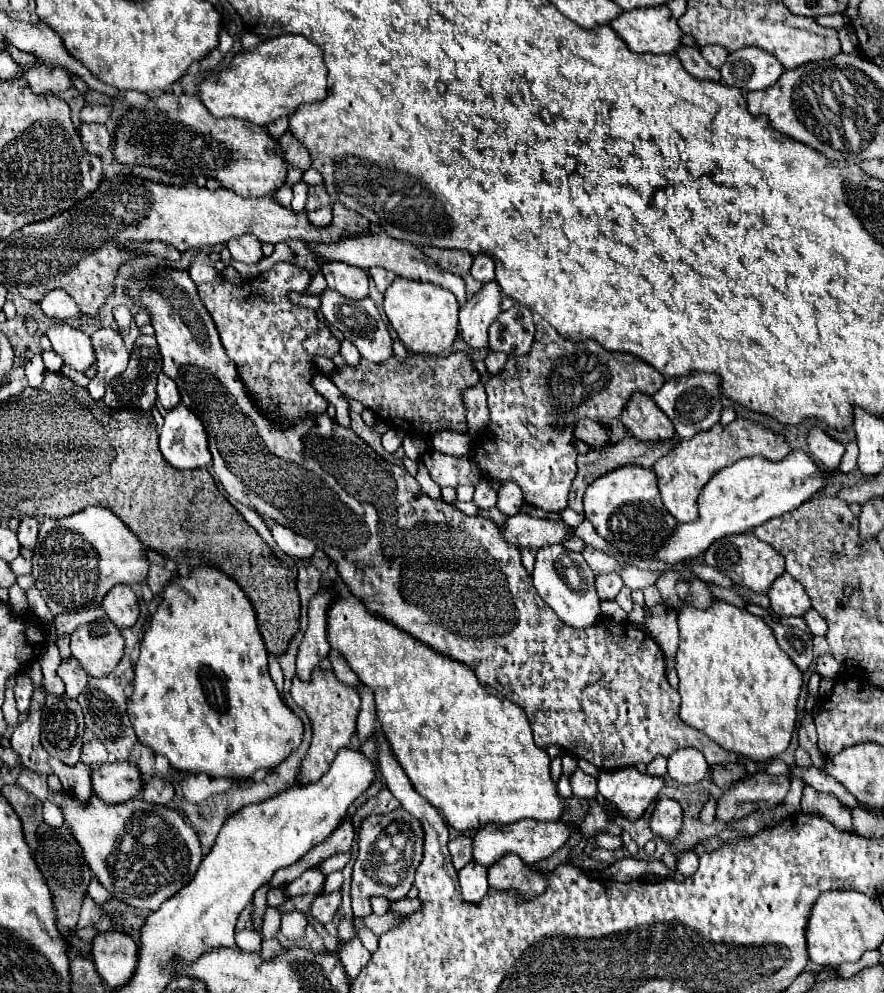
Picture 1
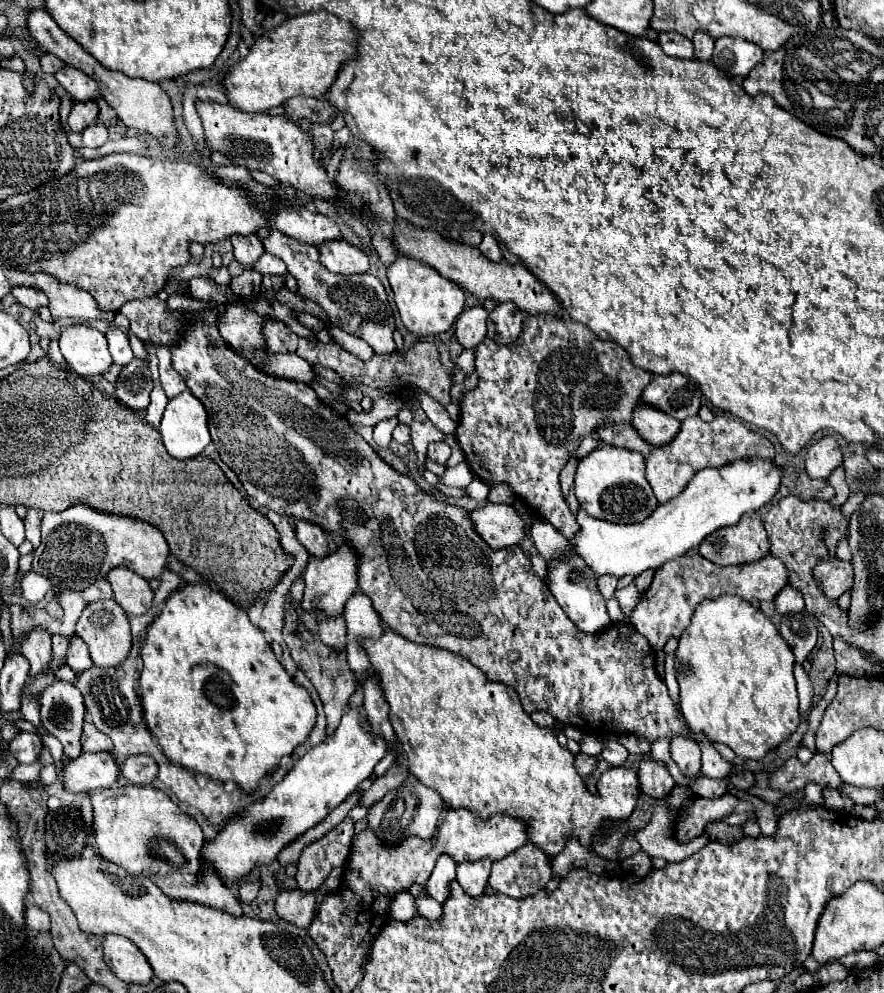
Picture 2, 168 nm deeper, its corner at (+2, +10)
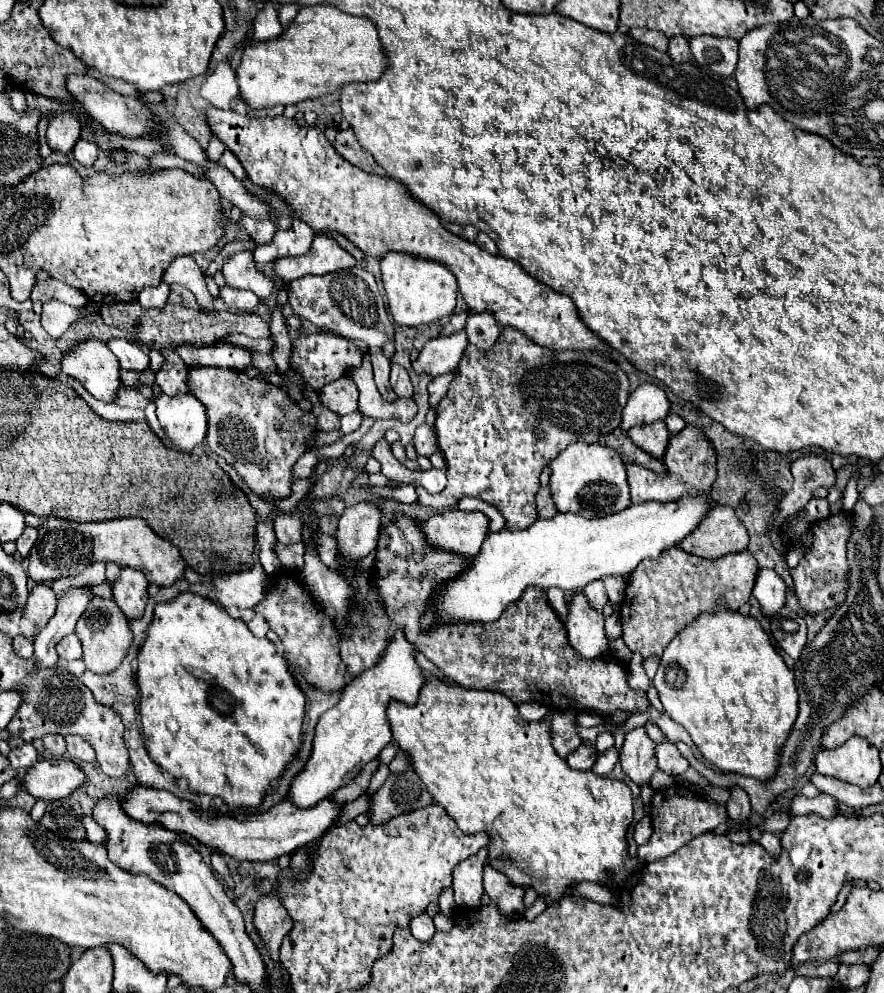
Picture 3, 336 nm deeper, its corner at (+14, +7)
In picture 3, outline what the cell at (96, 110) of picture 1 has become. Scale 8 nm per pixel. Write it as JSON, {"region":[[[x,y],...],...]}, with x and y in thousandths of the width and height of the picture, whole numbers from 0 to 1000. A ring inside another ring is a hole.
{"region":[[[68,114],[61,120],[57,120],[52,138],[61,152],[77,154],[77,152],[81,152],[84,144],[90,140],[90,132],[93,132],[93,126],[86,116]]]}

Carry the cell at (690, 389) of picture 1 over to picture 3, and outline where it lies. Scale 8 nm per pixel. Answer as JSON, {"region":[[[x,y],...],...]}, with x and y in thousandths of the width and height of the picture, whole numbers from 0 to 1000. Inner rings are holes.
{"region":[[[729,386],[722,392],[717,392],[710,400],[710,406],[704,414],[704,432],[713,432],[717,428],[751,424],[758,416],[758,404],[740,386]]]}

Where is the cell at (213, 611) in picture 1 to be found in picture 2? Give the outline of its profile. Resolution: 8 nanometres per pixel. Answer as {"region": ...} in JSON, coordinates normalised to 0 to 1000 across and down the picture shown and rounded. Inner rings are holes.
{"region":[[[210,588],[210,590],[201,592],[188,604],[181,620],[167,632],[167,645],[161,651],[161,665],[163,665],[163,675],[158,679],[158,691],[161,691],[163,725],[165,725],[167,733],[170,733],[170,737],[174,741],[179,741],[179,747],[181,747],[188,763],[192,767],[210,773],[210,775],[217,775],[217,777],[224,777],[224,779],[233,779],[240,785],[249,785],[249,788],[262,785],[278,800],[285,800],[294,792],[294,785],[303,777],[308,777],[310,773],[314,773],[319,761],[330,759],[335,751],[339,751],[339,749],[346,747],[346,743],[348,743],[348,739],[351,739],[351,735],[353,735],[353,731],[357,727],[357,713],[355,713],[355,707],[353,707],[348,695],[333,687],[333,683],[321,675],[321,671],[310,661],[310,655],[301,647],[296,634],[290,632],[281,624],[278,616],[269,614],[247,592],[229,590],[229,588]]]}

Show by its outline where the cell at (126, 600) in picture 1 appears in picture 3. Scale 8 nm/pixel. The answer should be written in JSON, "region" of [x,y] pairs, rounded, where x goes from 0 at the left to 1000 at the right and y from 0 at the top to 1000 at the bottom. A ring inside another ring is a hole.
{"region":[[[145,571],[136,573],[136,581],[127,585],[129,605],[147,625],[163,619],[163,611],[167,605],[165,593],[167,593],[165,581],[158,575]]]}

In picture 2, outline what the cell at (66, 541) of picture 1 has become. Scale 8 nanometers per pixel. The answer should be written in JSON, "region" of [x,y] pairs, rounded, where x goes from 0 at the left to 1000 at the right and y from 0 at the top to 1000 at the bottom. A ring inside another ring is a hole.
{"region":[[[86,508],[72,516],[50,516],[48,548],[38,554],[36,576],[54,582],[59,590],[97,594],[109,584],[120,582],[131,570],[145,570],[165,584],[181,582],[190,570],[190,560],[190,548],[176,530]]]}

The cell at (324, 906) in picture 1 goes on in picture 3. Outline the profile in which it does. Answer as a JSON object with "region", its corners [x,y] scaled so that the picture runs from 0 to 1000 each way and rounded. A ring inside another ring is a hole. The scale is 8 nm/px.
{"region":[[[296,901],[290,909],[287,917],[287,932],[292,940],[299,944],[299,948],[305,954],[305,964],[314,968],[314,958],[321,942],[330,936],[330,923],[326,917],[321,917],[321,911],[317,911],[314,901]]]}

